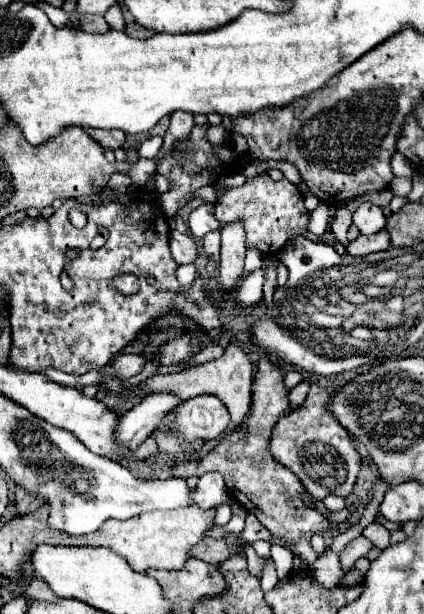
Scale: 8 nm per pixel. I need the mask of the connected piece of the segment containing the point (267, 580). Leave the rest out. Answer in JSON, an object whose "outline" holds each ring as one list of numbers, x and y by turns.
{"outline":[[271,559,265,561,265,567,263,567,263,575,261,575,261,587,263,591,271,591,275,585,277,585,277,573,275,573,275,563]]}

